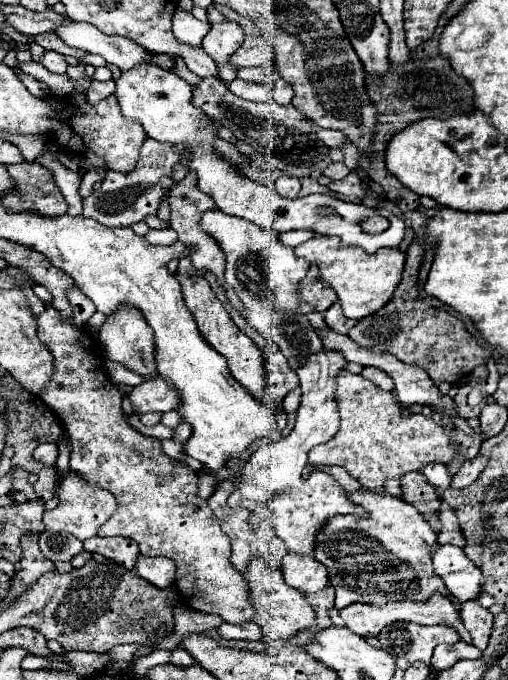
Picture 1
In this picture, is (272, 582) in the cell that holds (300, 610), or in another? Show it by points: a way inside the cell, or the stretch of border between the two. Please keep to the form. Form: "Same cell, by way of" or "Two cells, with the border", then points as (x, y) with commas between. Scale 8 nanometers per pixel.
Same cell, by way of (283, 592)

